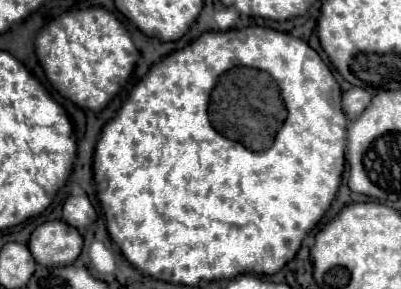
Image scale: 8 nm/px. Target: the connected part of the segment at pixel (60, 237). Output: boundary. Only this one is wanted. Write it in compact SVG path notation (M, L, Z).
M48 221L32 231L28 247L40 265L62 267L78 259L82 251L82 237L78 229L70 227L66 221Z

